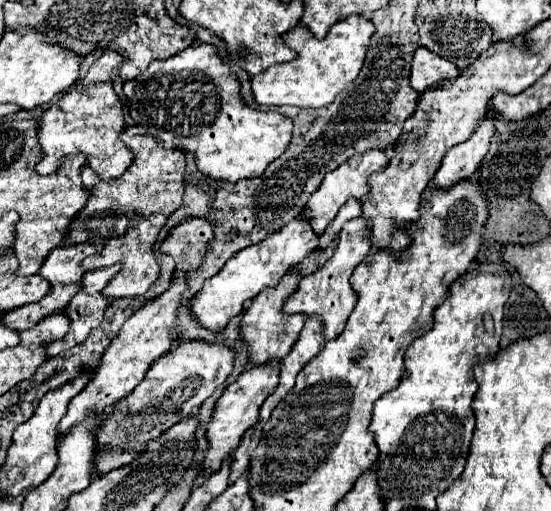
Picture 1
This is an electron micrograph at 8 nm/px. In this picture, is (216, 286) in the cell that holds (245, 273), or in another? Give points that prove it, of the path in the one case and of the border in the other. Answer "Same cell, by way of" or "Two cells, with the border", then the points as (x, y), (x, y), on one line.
Same cell, by way of (232, 285)

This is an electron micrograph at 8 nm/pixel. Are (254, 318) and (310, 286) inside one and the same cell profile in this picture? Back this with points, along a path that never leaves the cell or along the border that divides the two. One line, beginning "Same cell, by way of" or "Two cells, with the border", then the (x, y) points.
Two cells, with the border (299, 278), (298, 288), (296, 288), (296, 291), (285, 301), (282, 310), (285, 315), (301, 314), (302, 318), (306, 318)

